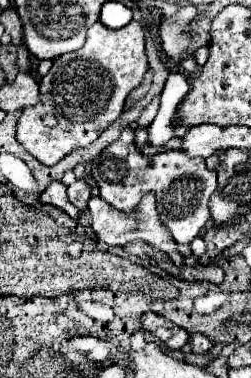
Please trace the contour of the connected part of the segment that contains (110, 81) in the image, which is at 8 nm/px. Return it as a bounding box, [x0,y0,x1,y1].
[17,20,149,166]

